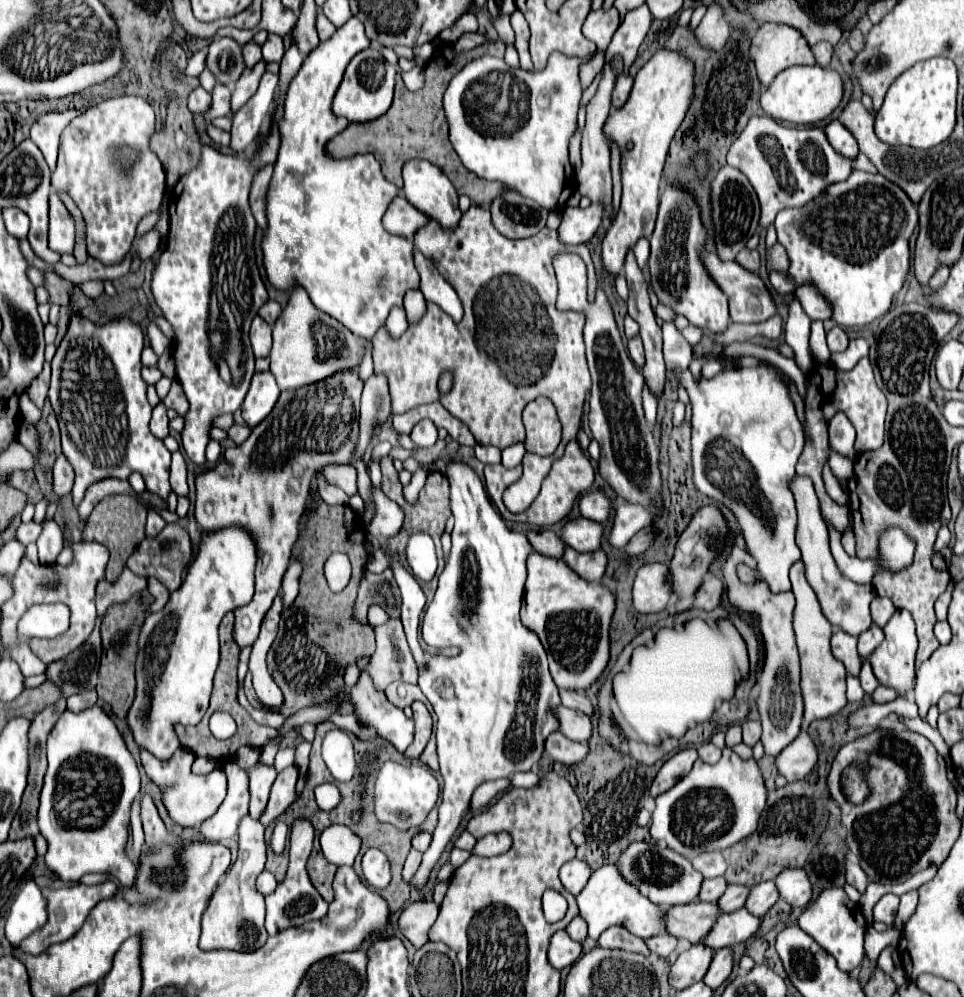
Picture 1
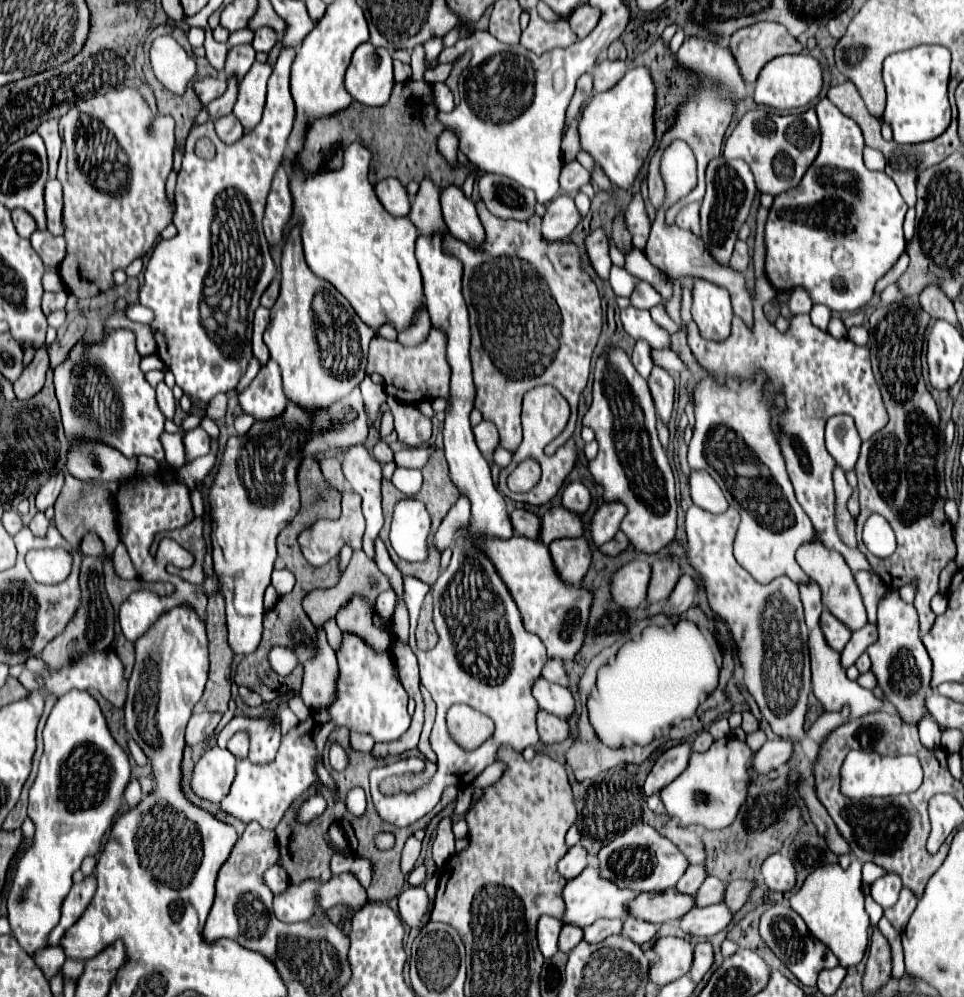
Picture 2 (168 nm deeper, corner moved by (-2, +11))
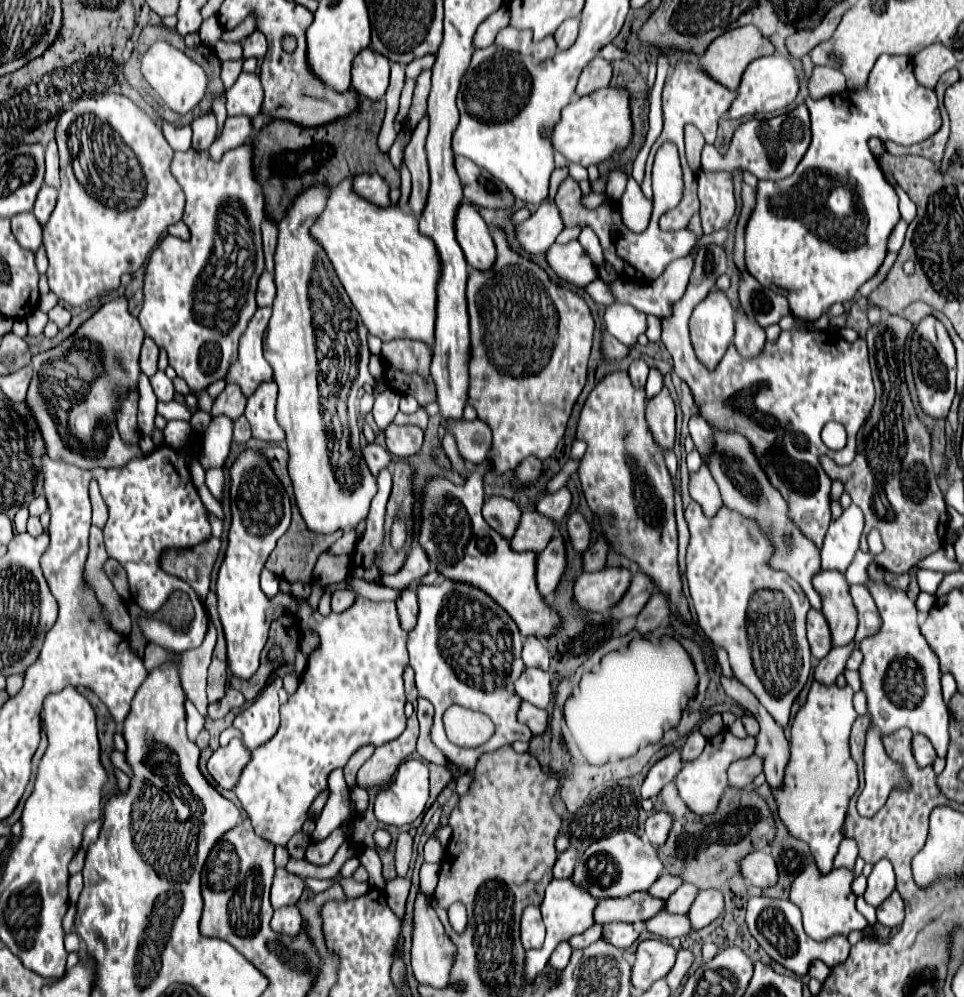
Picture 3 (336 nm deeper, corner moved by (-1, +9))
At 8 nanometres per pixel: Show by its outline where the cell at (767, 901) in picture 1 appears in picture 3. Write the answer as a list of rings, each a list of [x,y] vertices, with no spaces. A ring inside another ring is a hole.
[[[707,889],[701,891],[697,901],[693,903],[693,909],[689,911],[691,917],[691,925],[693,929],[703,929],[709,923],[713,923],[725,909],[725,901],[723,901],[723,893],[717,889]]]

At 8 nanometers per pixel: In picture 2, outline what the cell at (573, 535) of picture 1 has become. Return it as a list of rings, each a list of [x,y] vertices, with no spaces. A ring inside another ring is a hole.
[[[552,507],[542,515],[542,533],[538,541],[550,545],[554,539],[562,537],[580,537],[582,521],[576,513],[566,511],[562,507]]]

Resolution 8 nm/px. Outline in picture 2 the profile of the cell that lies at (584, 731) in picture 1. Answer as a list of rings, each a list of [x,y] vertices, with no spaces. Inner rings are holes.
[[[538,677],[534,681],[532,695],[538,701],[540,709],[544,709],[548,713],[554,713],[556,717],[566,719],[574,713],[574,699],[572,699],[570,691],[562,685],[546,681],[544,677]]]

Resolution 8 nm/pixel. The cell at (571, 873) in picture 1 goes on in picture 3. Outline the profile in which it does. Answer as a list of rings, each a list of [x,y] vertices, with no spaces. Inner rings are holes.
[[[569,847],[567,851],[559,853],[557,863],[555,863],[555,867],[553,867],[553,875],[555,875],[557,879],[569,877],[569,875],[573,875],[575,865],[577,865],[577,851],[575,851],[573,847]]]

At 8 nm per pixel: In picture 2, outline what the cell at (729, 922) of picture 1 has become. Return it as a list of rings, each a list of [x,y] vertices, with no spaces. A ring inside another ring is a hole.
[[[724,903],[710,905],[710,907],[694,907],[694,911],[688,911],[678,921],[678,927],[694,937],[712,937],[718,931],[726,929],[732,921],[732,913]]]

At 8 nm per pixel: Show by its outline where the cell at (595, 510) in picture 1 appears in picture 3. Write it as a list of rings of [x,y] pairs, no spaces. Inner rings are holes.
[[[567,487],[555,491],[555,493],[549,493],[545,495],[539,503],[537,503],[537,511],[543,513],[545,517],[553,519],[553,521],[563,521],[571,509],[571,501],[573,501],[573,495]]]

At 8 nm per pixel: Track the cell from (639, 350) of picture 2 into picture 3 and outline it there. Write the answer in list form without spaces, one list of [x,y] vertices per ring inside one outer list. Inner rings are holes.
[[[633,359],[629,365],[629,375],[635,387],[645,387],[647,381],[647,373],[649,373],[649,365],[643,359]]]

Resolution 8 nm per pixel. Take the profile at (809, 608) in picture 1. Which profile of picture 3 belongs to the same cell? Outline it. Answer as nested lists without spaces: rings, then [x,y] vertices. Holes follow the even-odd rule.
[[[813,681],[807,703],[799,709],[791,725],[791,759],[785,775],[785,789],[773,789],[779,805],[779,819],[793,837],[809,845],[821,873],[833,869],[833,857],[843,841],[841,825],[845,809],[859,785],[857,765],[849,755],[849,733],[855,719],[857,711],[853,709],[851,687]]]

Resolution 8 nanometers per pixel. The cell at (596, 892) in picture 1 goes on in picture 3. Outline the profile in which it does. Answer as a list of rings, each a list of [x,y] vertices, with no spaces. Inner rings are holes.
[[[553,879],[545,891],[545,899],[541,903],[541,913],[543,913],[543,923],[547,927],[547,937],[545,937],[545,945],[541,949],[533,949],[527,951],[527,963],[525,963],[525,975],[527,981],[531,981],[539,971],[543,971],[543,967],[547,965],[551,953],[555,951],[557,943],[567,941],[569,937],[587,931],[591,925],[595,925],[595,909],[599,905],[599,899],[593,897],[583,885],[575,885],[569,879]]]

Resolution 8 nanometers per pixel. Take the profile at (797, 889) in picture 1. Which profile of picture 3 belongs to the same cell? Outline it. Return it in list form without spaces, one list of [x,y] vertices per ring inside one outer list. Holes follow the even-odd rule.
[[[767,851],[749,853],[749,857],[741,861],[741,873],[755,887],[775,887],[779,881],[777,861]]]

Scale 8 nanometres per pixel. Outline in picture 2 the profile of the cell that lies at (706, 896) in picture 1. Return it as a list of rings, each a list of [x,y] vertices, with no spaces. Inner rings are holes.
[[[690,865],[686,869],[686,873],[682,875],[682,879],[676,883],[676,889],[680,893],[686,893],[686,895],[694,895],[698,891],[698,887],[702,885],[702,881],[706,879],[706,871],[702,865]]]

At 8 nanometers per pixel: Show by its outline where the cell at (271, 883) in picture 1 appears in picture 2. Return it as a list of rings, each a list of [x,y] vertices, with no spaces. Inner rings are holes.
[[[280,865],[270,867],[270,869],[264,873],[264,879],[266,879],[266,885],[272,889],[274,895],[278,895],[280,891],[286,891],[286,887],[290,885],[288,873],[286,873]]]

